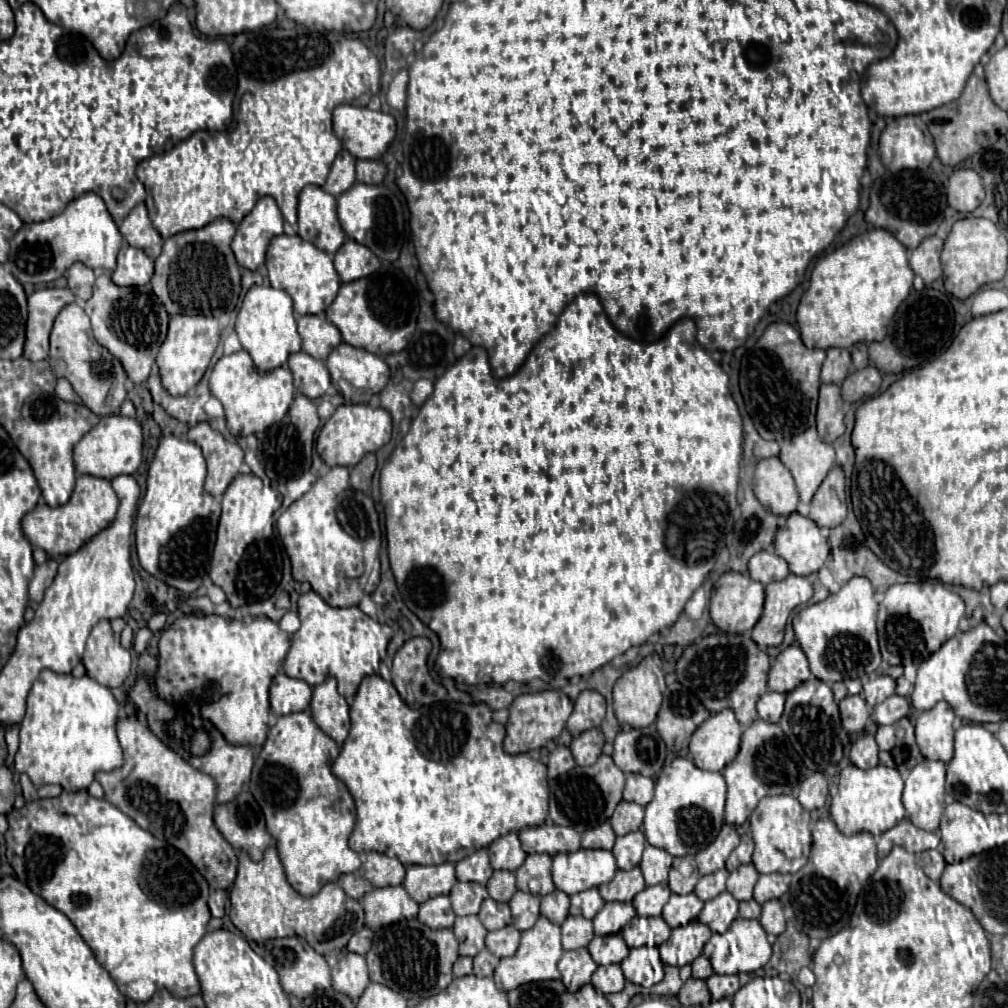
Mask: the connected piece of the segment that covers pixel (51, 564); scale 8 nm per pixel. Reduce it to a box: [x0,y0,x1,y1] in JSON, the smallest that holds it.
[30,560,58,602]

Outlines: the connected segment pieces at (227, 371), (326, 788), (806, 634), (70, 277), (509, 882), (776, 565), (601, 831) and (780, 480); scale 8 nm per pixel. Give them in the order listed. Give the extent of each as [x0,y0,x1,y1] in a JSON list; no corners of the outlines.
[[210,350,294,438],[250,712,360,896],[792,576,880,684],[66,262,96,300],[486,870,516,902],[748,552,790,586],[582,822,616,850],[754,458,798,516]]

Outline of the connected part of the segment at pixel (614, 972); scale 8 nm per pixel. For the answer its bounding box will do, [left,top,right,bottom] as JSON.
[592,964,626,994]

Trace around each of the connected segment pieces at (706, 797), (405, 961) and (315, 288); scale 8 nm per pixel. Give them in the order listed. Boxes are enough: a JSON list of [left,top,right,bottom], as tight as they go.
[[642,758,726,858],[366,918,458,1000],[266,236,340,314]]

